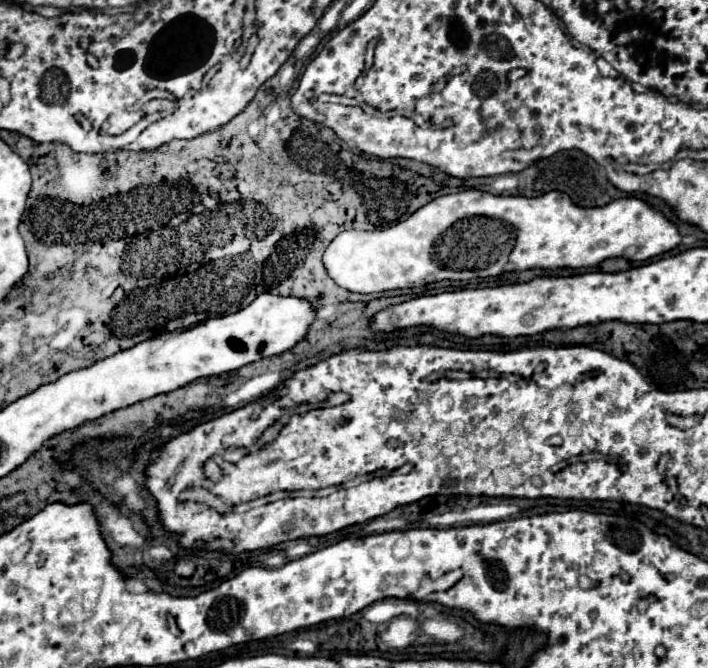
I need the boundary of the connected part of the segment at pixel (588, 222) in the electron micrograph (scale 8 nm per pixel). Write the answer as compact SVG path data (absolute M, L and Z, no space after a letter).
M463 190L449 196L439 196L411 214L407 220L377 232L345 230L325 250L323 264L329 276L351 292L383 292L395 288L425 286L439 280L471 280L497 276L501 272L529 268L587 268L597 266L607 258L625 256L629 260L649 260L671 252L681 244L679 228L637 196L615 198L605 206L583 208L575 206L565 192L547 192L537 198L525 196L495 196L479 190Z

